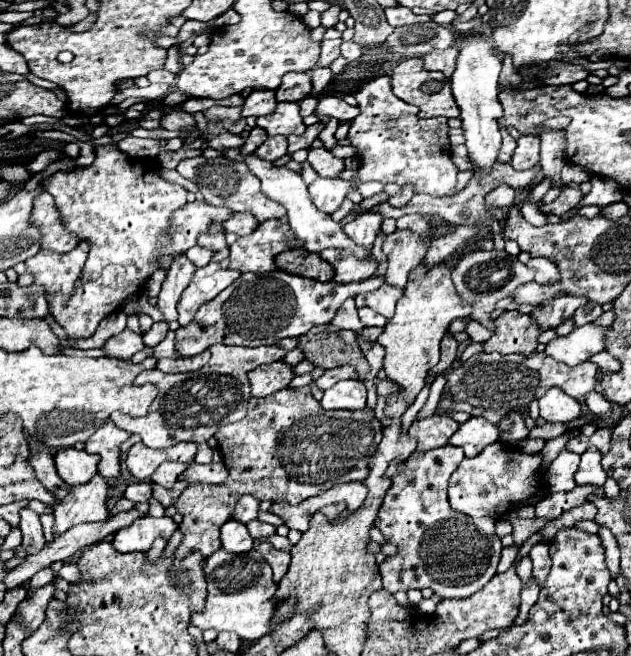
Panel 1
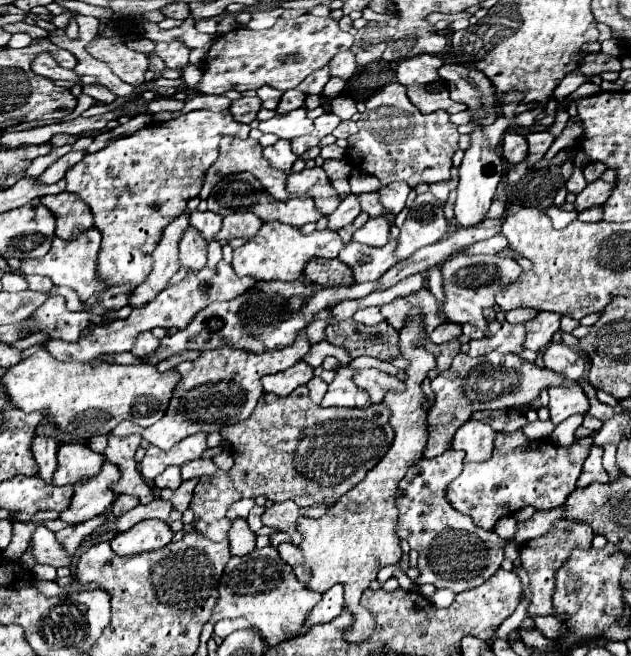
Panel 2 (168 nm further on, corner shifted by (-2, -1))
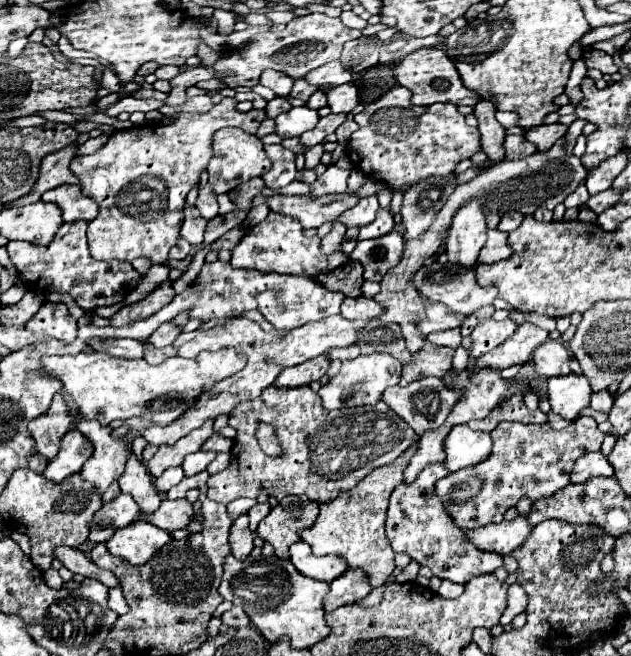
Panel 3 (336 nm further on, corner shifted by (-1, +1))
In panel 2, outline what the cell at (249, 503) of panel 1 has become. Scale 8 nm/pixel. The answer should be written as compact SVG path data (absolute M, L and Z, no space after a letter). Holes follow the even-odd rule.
M239 500L239 502L235 502L235 504L231 504L229 506L229 510L227 510L227 518L229 520L235 520L235 518L247 518L247 514L249 514L249 510L255 506L255 500Z

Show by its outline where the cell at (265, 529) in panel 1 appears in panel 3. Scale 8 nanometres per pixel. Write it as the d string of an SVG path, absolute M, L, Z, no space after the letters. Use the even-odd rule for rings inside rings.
M266 502L266 504L254 504L254 506L248 510L248 516L250 516L250 530L252 530L252 532L256 532L258 522L260 522L268 512L270 512L270 504L268 504L268 502Z

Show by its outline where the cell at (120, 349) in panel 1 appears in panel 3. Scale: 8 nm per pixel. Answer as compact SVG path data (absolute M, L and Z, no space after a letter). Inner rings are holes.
M166 322L166 324L160 324L158 330L152 332L152 336L148 338L148 342L150 342L152 346L156 346L156 348L164 348L164 346L172 344L180 332L182 332L182 328Z

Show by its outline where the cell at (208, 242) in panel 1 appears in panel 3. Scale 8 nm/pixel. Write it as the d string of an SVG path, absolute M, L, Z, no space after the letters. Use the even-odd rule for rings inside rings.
M208 184L204 188L200 188L198 200L196 200L196 208L200 210L200 214L206 220L212 220L214 216L218 216L218 202L216 202L214 192L210 192L210 186Z

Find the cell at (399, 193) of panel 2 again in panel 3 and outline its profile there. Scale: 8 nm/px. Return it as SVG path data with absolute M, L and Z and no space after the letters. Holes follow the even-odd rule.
M372 194L372 196L366 196L366 198L360 198L360 202L346 210L344 214L340 214L340 222L346 224L346 226L366 226L370 222L374 222L376 218L376 212L378 212L380 204L378 204L378 196Z

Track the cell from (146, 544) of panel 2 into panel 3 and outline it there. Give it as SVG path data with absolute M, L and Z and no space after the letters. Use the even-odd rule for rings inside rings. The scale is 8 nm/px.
M138 520L114 532L106 546L114 556L130 562L132 566L138 566L144 564L144 560L150 560L150 556L154 556L154 552L160 550L170 540L172 538L168 532L154 528L154 524L150 522Z

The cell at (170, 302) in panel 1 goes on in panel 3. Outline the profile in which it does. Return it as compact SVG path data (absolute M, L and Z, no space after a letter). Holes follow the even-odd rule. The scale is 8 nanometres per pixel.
M184 206L184 222L182 222L182 230L180 230L180 236L186 238L192 248L200 246L204 242L204 228L206 228L206 220L200 216L200 212L194 208L194 206Z

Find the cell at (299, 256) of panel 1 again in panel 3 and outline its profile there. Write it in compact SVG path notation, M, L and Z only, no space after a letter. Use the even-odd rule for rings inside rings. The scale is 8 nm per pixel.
M348 260L332 272L320 272L314 280L324 284L328 290L342 292L346 296L360 296L360 286L364 282L362 264Z

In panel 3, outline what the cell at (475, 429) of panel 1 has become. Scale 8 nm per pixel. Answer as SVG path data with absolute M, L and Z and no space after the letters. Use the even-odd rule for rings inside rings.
M458 424L446 438L446 468L450 472L480 464L490 456L492 438L490 432L472 430L468 424Z

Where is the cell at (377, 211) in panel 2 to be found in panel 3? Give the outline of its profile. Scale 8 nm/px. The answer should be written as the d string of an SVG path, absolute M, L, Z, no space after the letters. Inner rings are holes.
M310 194L282 198L284 200L272 204L274 210L298 218L302 228L318 228L320 224L338 218L344 210L358 204L358 196L354 194L326 194L314 200Z

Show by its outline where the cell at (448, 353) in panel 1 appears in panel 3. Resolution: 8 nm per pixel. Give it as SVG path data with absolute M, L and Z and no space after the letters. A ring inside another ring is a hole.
M426 342L422 350L412 354L410 364L404 366L400 384L410 384L412 380L418 380L420 376L442 378L452 368L452 356L454 356L454 348L434 346Z

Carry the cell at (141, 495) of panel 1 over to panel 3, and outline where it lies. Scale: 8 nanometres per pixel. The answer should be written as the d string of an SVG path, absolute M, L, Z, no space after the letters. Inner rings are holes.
M120 494L116 500L110 504L104 504L96 514L94 514L94 524L90 528L90 542L106 542L114 534L114 530L128 526L130 522L136 520L140 508L134 502L132 496Z

